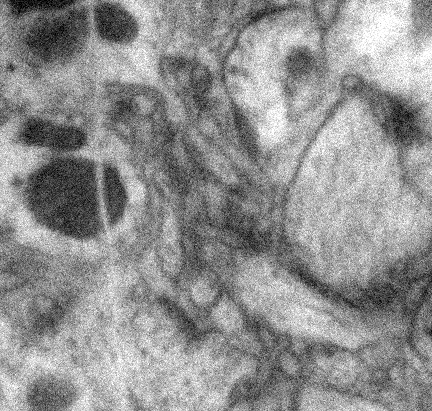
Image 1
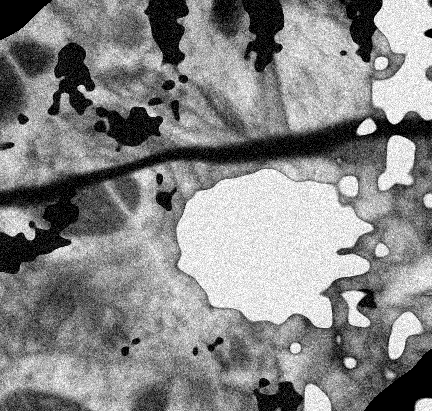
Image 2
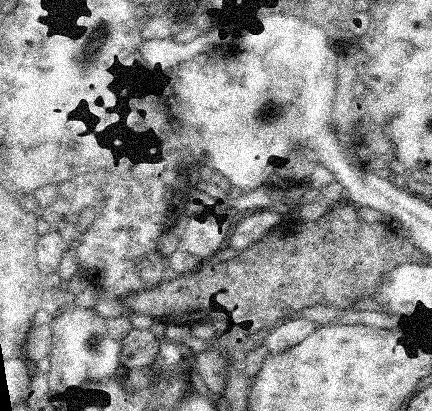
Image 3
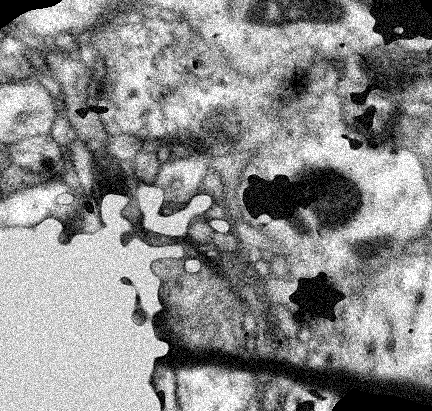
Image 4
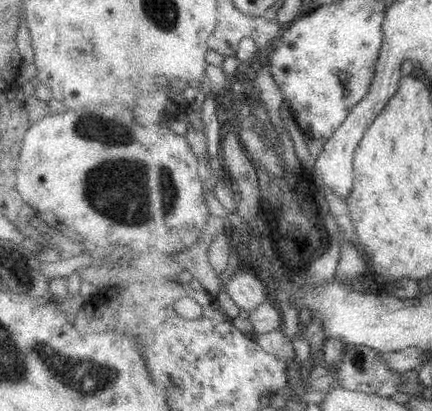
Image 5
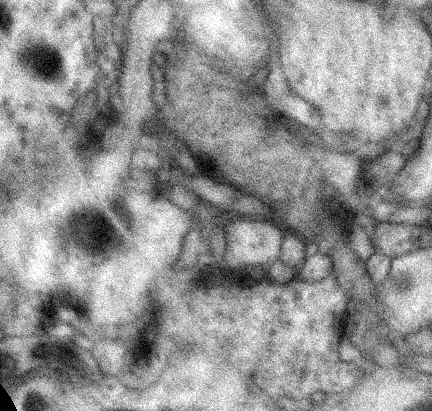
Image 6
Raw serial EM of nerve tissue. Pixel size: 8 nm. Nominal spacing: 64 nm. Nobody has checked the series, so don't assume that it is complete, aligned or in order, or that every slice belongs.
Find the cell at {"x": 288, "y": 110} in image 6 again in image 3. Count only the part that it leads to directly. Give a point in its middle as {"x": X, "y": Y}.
{"x": 287, "y": 336}

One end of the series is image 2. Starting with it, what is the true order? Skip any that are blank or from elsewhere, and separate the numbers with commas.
2, 1, 5, 4, 6, 3

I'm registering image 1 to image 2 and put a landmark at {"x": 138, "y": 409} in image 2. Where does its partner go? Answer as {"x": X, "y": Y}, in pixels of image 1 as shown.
{"x": 34, "y": 400}

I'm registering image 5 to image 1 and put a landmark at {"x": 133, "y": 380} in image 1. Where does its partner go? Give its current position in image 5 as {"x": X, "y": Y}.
{"x": 172, "y": 360}

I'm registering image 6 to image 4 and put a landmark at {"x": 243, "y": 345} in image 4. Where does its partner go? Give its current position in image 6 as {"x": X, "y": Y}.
{"x": 167, "y": 81}

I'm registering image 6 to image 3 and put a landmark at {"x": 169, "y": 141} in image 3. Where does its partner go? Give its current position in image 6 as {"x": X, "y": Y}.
{"x": 179, "y": 308}

